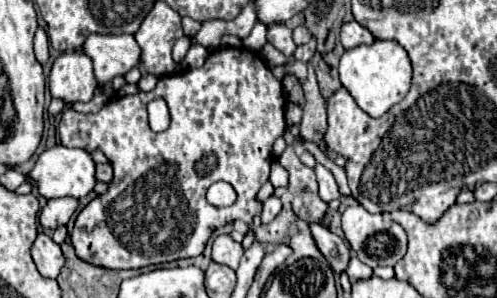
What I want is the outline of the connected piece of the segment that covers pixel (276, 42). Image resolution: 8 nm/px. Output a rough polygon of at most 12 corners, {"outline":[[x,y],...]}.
{"outline":[[285,24],[267,30],[267,42],[287,58],[295,52],[291,30]]}

